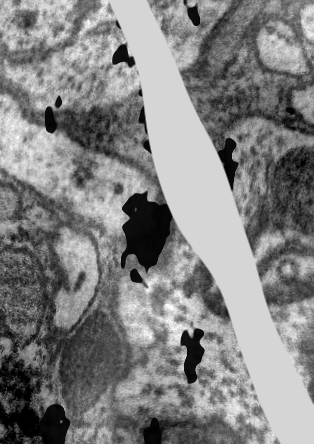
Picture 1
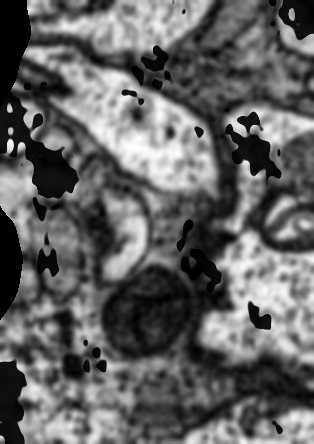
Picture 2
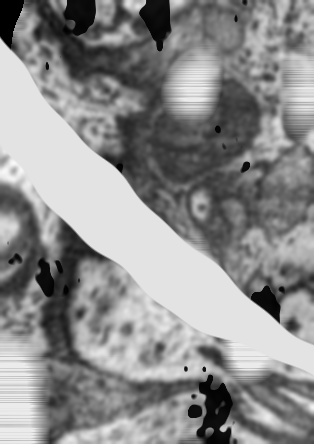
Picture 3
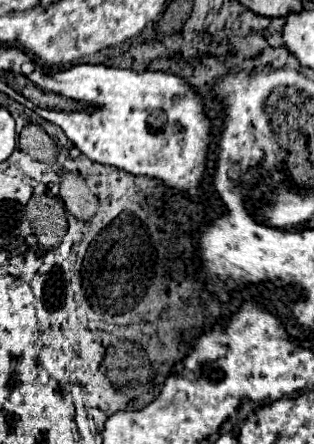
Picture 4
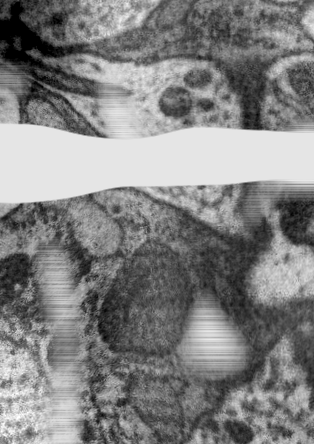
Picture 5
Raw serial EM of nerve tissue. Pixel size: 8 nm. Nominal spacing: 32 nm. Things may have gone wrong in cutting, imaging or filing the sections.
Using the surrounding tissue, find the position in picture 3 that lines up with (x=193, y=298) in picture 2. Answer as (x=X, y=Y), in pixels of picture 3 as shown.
(x=151, y=136)

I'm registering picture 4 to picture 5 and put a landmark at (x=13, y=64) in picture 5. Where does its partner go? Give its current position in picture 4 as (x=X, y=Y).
(x=12, y=88)

